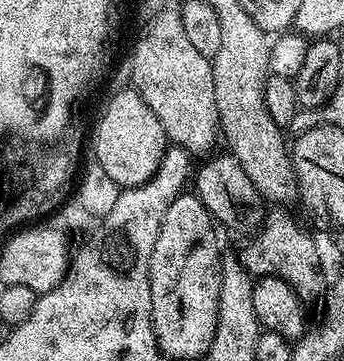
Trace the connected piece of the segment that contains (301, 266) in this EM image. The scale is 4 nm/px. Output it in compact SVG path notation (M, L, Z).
M273 208L270 214L268 211L253 236L254 238L242 248L241 254L239 253L240 265L244 266L250 275L280 275L282 272L289 272L285 270L297 270L295 285L301 299L320 299L324 295L327 277L325 278L324 272L321 271L321 254L317 251L317 242L301 227L300 220L289 208Z

